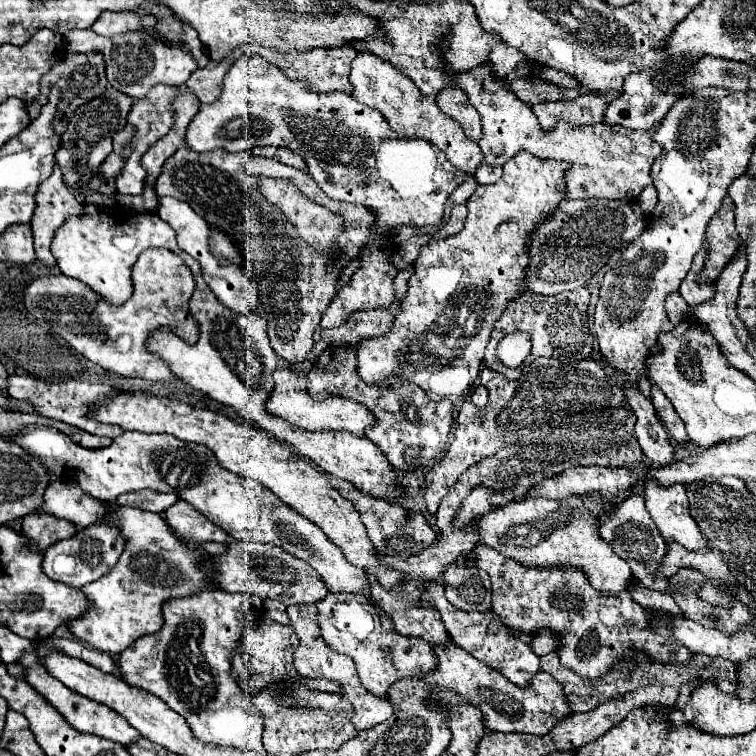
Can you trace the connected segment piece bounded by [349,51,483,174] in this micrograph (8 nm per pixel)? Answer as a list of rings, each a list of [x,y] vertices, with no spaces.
[[[361,51],[351,63],[349,80],[353,84],[353,98],[369,108],[377,108],[399,136],[429,140],[433,146],[441,148],[445,156],[449,156],[449,162],[453,166],[461,168],[467,174],[475,174],[477,166],[483,162],[479,144],[463,134],[463,128],[457,124],[457,120],[441,112],[435,96],[423,96],[413,80],[409,80],[409,76],[397,72],[397,68],[393,68],[387,60],[381,60],[373,52]]]

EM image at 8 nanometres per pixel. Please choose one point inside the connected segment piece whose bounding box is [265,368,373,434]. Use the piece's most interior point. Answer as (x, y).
(290, 400)

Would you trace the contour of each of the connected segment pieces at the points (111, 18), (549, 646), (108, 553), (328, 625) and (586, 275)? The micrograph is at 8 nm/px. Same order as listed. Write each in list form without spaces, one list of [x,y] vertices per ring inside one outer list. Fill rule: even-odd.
[[[103,12],[99,20],[91,26],[91,30],[101,36],[117,36],[123,32],[153,28],[153,26],[155,26],[153,16],[139,16],[135,12]]]
[[[541,628],[541,632],[531,634],[531,648],[537,656],[557,650],[557,644],[561,644],[561,636],[557,636],[557,632],[549,632],[549,628]]]
[[[113,524],[87,526],[81,532],[77,532],[75,536],[61,540],[61,542],[57,542],[45,550],[43,572],[51,580],[59,580],[59,582],[65,582],[69,586],[81,588],[89,582],[101,578],[103,574],[107,574],[117,564],[123,550],[125,550],[125,538],[121,536],[119,528],[115,528]]]
[[[327,594],[321,602],[317,602],[317,608],[319,608],[321,638],[327,642],[331,650],[353,658],[359,678],[371,694],[387,698],[391,684],[395,684],[397,680],[423,678],[425,674],[437,670],[437,656],[433,648],[419,638],[407,638],[393,630],[385,630],[379,622],[377,610],[365,596]],[[335,608],[345,608],[345,614],[341,614],[343,616],[341,622],[333,612]],[[357,614],[361,616],[359,620],[357,620]]]
[[[565,200],[531,238],[531,264],[527,272],[529,292],[561,294],[589,288],[597,292],[605,272],[619,254],[645,230],[645,214],[637,202],[623,200]]]

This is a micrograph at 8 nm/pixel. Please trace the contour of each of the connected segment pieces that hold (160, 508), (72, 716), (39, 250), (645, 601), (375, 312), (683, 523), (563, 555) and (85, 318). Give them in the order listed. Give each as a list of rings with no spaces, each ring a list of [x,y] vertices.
[[[141,490],[141,492],[129,492],[125,496],[119,496],[115,500],[117,506],[133,506],[133,508],[143,508],[149,512],[159,512],[163,514],[171,504],[175,504],[179,498],[173,494],[161,494],[161,492],[149,492],[149,490]]]
[[[29,652],[29,654],[23,654],[23,658],[19,660],[19,664],[23,664],[27,668],[27,676],[25,680],[37,688],[37,692],[41,692],[41,696],[51,702],[67,720],[69,724],[73,724],[75,730],[81,730],[81,732],[89,732],[89,734],[97,734],[101,738],[109,738],[117,744],[131,744],[131,742],[137,742],[141,738],[141,734],[127,722],[127,720],[121,720],[121,716],[117,716],[111,708],[105,708],[103,704],[95,704],[93,700],[65,688],[65,684],[61,684],[59,680],[53,680],[53,676],[49,676],[49,672],[39,664],[39,658],[35,652]]]
[[[57,166],[53,168],[53,174],[47,180],[43,180],[41,188],[37,190],[35,204],[37,204],[35,216],[31,220],[31,228],[35,236],[35,254],[41,262],[53,266],[55,258],[49,252],[49,244],[53,240],[55,230],[71,214],[83,214],[83,208],[63,184],[61,170]]]
[[[633,584],[633,586],[629,588],[629,592],[631,592],[633,600],[639,602],[641,606],[645,606],[645,608],[663,610],[663,612],[667,612],[667,614],[671,614],[671,616],[683,616],[681,608],[675,604],[675,600],[673,600],[669,594],[653,592],[653,590],[643,588],[643,586],[637,586],[637,584]]]
[[[401,270],[395,276],[395,302],[389,308],[373,308],[373,310],[363,310],[363,312],[355,312],[349,316],[349,320],[339,326],[339,328],[331,328],[331,330],[323,330],[321,338],[329,344],[337,344],[337,346],[345,346],[351,344],[355,346],[357,342],[365,340],[365,338],[373,338],[373,336],[383,336],[389,328],[393,328],[393,320],[401,308],[401,300],[405,298],[407,292],[407,278],[411,274],[405,274],[405,270]]]
[[[647,480],[645,504],[665,540],[677,540],[693,552],[701,550],[707,544],[689,512],[683,484],[675,484],[675,488],[665,488],[655,480]]]
[[[569,496],[565,500],[525,498],[509,502],[481,518],[481,542],[525,566],[581,566],[595,590],[619,594],[631,582],[631,568],[599,536],[599,518],[617,506],[619,504],[601,504],[597,496]]]
[[[153,248],[139,254],[139,260],[131,272],[133,294],[125,304],[109,304],[103,296],[97,296],[81,280],[59,276],[43,276],[33,280],[25,290],[25,306],[37,318],[53,326],[53,330],[87,360],[101,368],[143,380],[175,380],[169,366],[147,350],[147,338],[159,328],[169,328],[187,344],[199,340],[199,328],[193,316],[189,316],[189,298],[195,288],[195,280],[187,264],[173,252]]]

